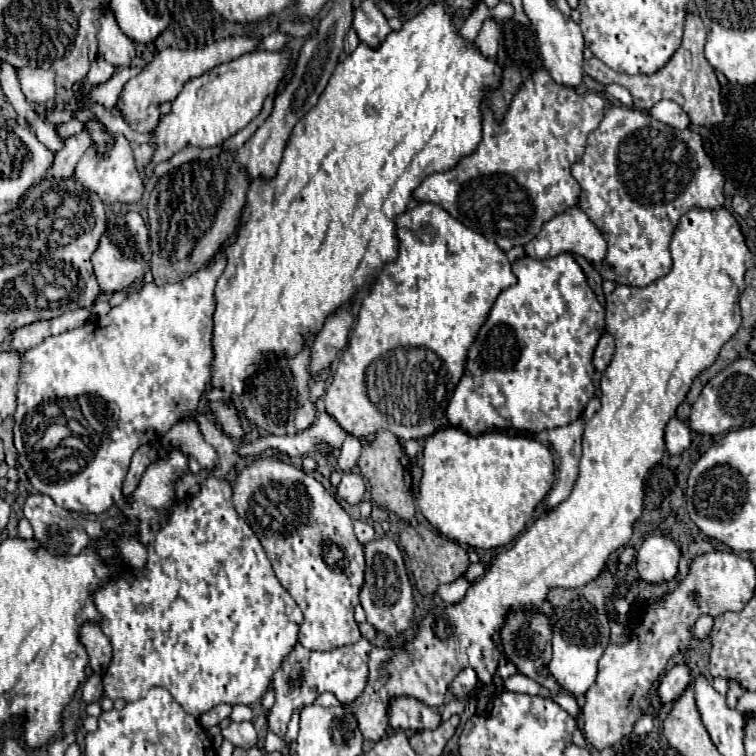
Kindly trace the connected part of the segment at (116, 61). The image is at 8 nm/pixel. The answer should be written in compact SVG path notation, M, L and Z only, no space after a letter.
M106 10L100 18L100 32L98 32L98 52L114 66L128 66L136 56L134 42L120 30L114 20L114 14Z

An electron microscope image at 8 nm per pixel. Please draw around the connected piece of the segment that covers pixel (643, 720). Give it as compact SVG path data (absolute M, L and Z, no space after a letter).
M650 712L642 714L640 720L638 720L638 722L634 724L634 728L632 728L633 733L638 736L646 736L646 734L652 730L652 726L654 726L654 724L652 724L652 718L654 718L654 716L652 716Z

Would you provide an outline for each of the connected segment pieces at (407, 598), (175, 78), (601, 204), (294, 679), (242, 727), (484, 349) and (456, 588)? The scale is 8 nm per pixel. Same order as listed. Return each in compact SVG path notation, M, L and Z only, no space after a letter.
M390 538L372 540L370 544L366 544L364 552L366 552L366 576L364 576L364 586L360 590L360 604L366 612L368 624L372 624L376 632L382 634L384 638L396 640L400 634L410 630L414 618L412 586L406 574L402 552L398 544Z
M228 38L228 40L216 42L212 46L184 50L184 52L180 52L178 48L166 48L162 52L158 52L154 56L154 60L134 80L128 80L124 84L124 88L118 96L116 108L120 108L122 118L126 120L126 124L132 130L146 134L146 132L150 132L150 128L154 128L154 124L158 124L160 104L164 100L174 100L174 96L178 96L178 92L182 90L182 84L186 84L186 80L190 80L190 76L200 76L202 72L206 72L206 68L214 68L214 64L224 64L226 60L234 60L246 52L252 52L258 42L260 40L256 40L256 38Z
M612 106L604 112L600 126L588 136L584 156L572 166L572 174L582 186L578 206L608 242L608 254L602 262L600 274L604 280L626 286L648 286L670 272L672 258L668 246L682 214L696 206L718 208L724 204L724 178L706 156L700 134L670 128L654 120L648 112L626 106Z
M360 638L356 644L348 644L342 648L334 648L328 652L314 652L302 648L302 644L296 644L294 652L282 662L282 672L288 676L290 688L278 688L278 674L274 674L274 692L276 692L276 704L268 712L268 724L270 730L278 736L286 736L286 728L290 722L290 716L296 708L304 708L316 700L322 692L332 692L342 704L354 702L366 682L368 682L368 654L372 650L372 644L366 638Z
M232 722L226 730L222 730L222 738L232 742L234 746L242 746L246 750L250 750L258 744L258 736L256 736L252 722Z
M572 254L532 260L528 256L512 264L518 282L500 292L486 324L480 328L466 360L466 372L450 398L446 416L452 426L478 436L488 430L516 428L524 432L544 432L578 420L594 396L592 354L604 334L604 308L588 286L588 280Z
M460 578L460 580L452 582L452 584L444 584L442 588L438 588L438 596L444 602L452 602L454 604L454 602L460 602L466 596L468 588L470 588L470 582L466 578Z

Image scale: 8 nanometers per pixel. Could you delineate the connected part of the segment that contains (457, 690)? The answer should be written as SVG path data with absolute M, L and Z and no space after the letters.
M464 668L450 684L450 690L456 698L464 698L464 696L470 696L476 690L476 686L478 686L476 672L472 668Z

